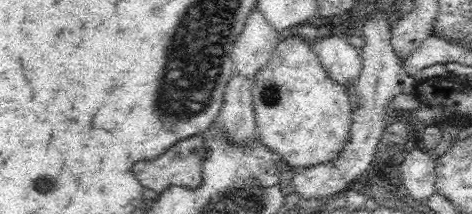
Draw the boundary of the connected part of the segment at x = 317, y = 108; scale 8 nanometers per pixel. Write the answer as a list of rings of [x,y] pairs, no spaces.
[[[300,36],[281,38],[264,68],[260,68],[253,81],[252,95],[257,124],[257,136],[262,144],[281,156],[281,162],[299,170],[332,162],[350,140],[352,108],[348,99],[351,89],[334,83],[328,76],[316,53],[315,44]]]

